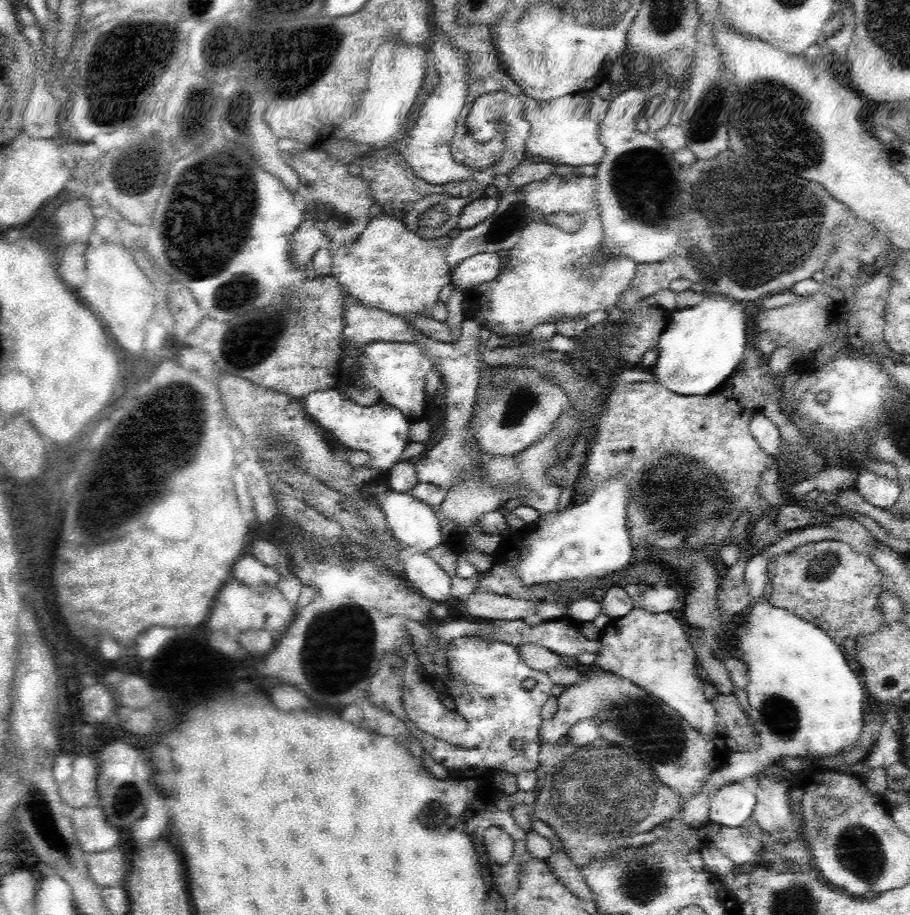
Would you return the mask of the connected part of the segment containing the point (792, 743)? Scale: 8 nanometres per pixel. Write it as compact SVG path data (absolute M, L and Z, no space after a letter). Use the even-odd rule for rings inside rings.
M764 592L760 600L752 604L752 610L746 618L740 620L740 638L738 648L744 652L742 660L748 666L748 702L750 702L750 720L754 730L760 736L760 746L756 752L750 754L728 754L728 760L724 762L718 772L712 772L712 776L706 780L706 786L698 796L682 804L682 816L684 822L694 828L706 828L710 824L710 796L726 786L726 784L742 784L744 780L752 780L756 774L762 772L762 768L784 760L786 756L798 758L798 760L816 760L824 756L840 756L846 752L846 748L854 748L858 744L858 738L862 736L864 728L864 686L860 678L850 670L844 652L840 646L818 626L812 622L806 622L782 608L776 608L774 604L766 602L764 596L770 596Z

